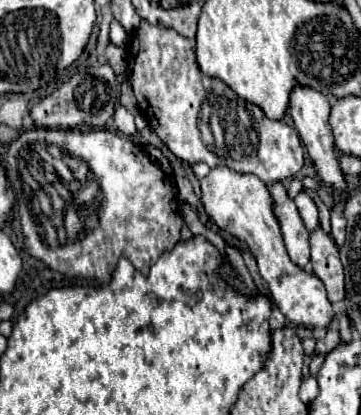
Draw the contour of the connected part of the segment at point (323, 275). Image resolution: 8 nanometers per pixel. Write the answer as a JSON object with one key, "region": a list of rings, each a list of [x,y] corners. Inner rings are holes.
{"region":[[[321,227],[311,233],[311,269],[323,281],[331,303],[345,297],[343,265],[339,261],[337,245],[321,231]]]}

